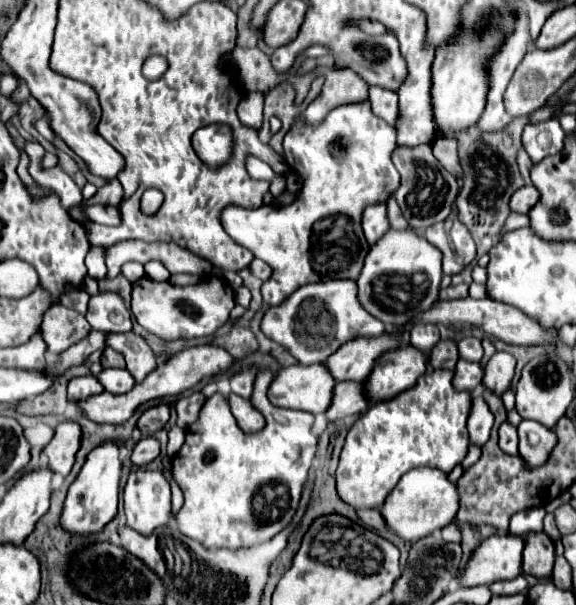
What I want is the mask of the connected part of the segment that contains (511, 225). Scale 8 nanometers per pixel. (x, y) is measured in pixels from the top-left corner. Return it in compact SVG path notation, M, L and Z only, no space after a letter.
M511 214L507 224L505 224L505 230L517 230L517 228L523 228L523 226L529 226L529 216L527 214Z

